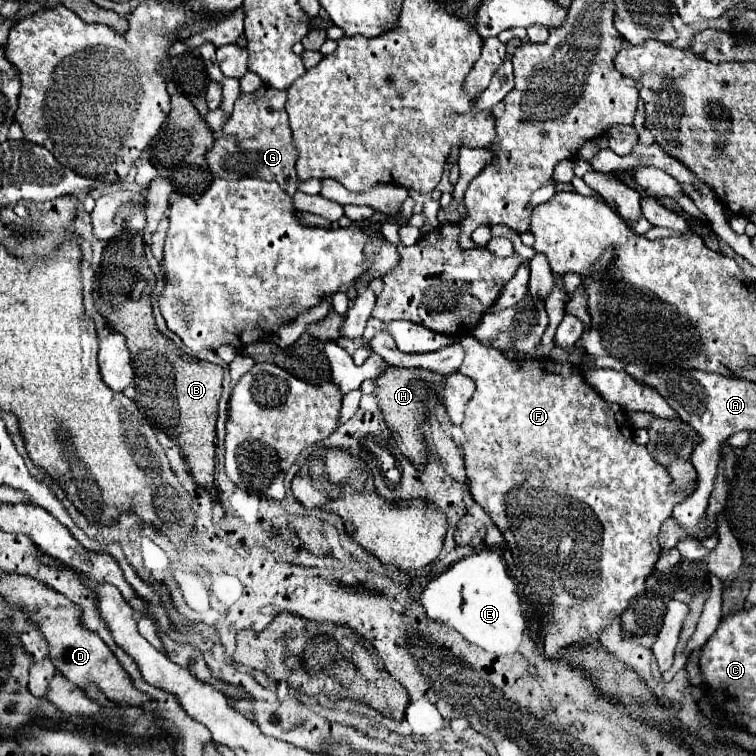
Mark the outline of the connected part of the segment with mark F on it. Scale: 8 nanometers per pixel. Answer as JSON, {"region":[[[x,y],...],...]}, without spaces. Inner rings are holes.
{"region":[[[463,335],[459,343],[465,349],[465,359],[463,359],[463,365],[459,367],[459,371],[463,375],[471,377],[477,385],[477,389],[465,409],[465,421],[461,425],[461,431],[465,433],[461,447],[463,447],[463,455],[465,455],[467,479],[471,483],[471,497],[491,515],[491,519],[503,533],[503,537],[513,553],[515,569],[511,571],[511,575],[517,579],[517,591],[521,595],[521,601],[525,603],[529,619],[537,619],[539,633],[543,635],[545,657],[559,657],[559,651],[563,651],[575,643],[597,639],[599,631],[603,627],[607,627],[613,617],[619,617],[635,595],[643,593],[645,579],[653,573],[655,563],[661,553],[661,547],[657,543],[659,527],[667,517],[671,517],[675,503],[687,499],[689,495],[671,491],[671,487],[669,487],[671,477],[669,477],[667,469],[655,463],[655,459],[649,455],[647,447],[635,443],[633,429],[627,425],[623,409],[613,403],[607,403],[585,381],[585,375],[573,363],[555,363],[551,359],[535,359],[535,361],[519,361],[519,363],[509,361],[501,351],[481,345],[473,335]]]}

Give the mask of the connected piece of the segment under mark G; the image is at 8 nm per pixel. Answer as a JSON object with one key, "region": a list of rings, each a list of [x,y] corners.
{"region":[[[263,87],[253,93],[245,93],[235,101],[233,115],[223,127],[223,135],[215,141],[213,149],[207,153],[207,163],[215,177],[221,179],[243,179],[255,177],[265,181],[275,181],[289,195],[297,191],[297,147],[293,143],[293,133],[289,129],[285,111],[287,93]]]}

